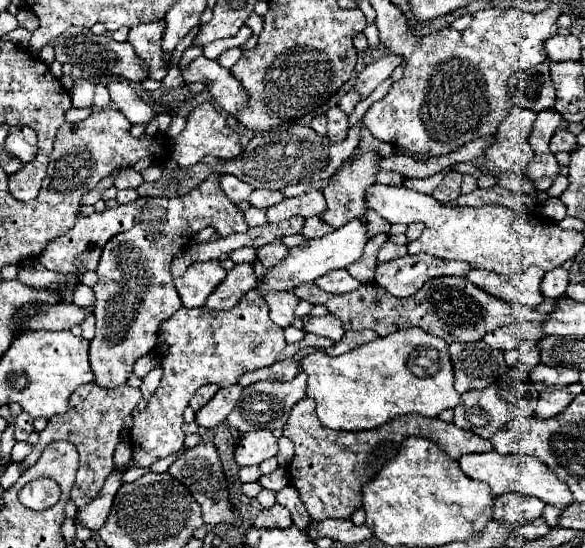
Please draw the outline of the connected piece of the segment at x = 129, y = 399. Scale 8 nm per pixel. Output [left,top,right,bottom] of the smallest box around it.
[23,382,141,508]

